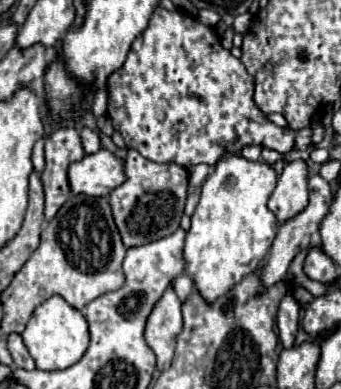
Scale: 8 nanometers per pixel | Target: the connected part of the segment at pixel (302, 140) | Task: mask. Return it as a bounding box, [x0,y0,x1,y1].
[294,127,312,149]

